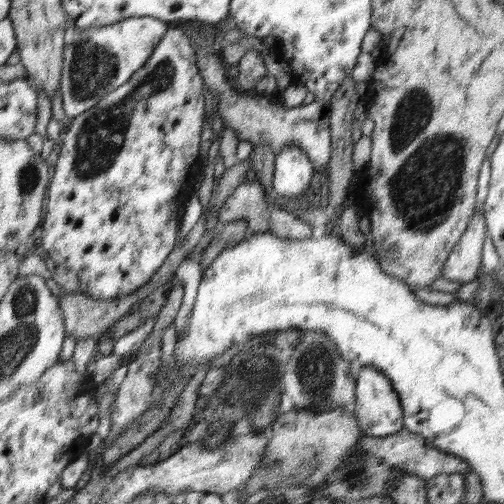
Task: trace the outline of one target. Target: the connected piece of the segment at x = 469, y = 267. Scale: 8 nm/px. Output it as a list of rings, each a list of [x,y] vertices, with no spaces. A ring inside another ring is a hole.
[[[474,214],[464,234],[449,255],[441,276],[459,282],[461,285],[473,281],[480,268],[484,236],[486,236],[484,216]]]

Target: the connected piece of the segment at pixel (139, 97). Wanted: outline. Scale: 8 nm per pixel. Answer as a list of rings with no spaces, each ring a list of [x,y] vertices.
[[[174,22],[171,30],[163,36],[155,48],[151,58],[147,60],[145,66],[139,68],[139,71],[128,80],[123,87],[116,88],[116,91],[110,92],[95,107],[84,112],[83,115],[75,117],[71,124],[66,128],[62,146],[60,146],[60,158],[55,166],[56,174],[51,180],[50,190],[48,191],[48,209],[46,220],[41,225],[43,235],[41,246],[48,251],[51,264],[62,266],[76,272],[80,280],[81,292],[95,299],[118,299],[138,291],[144,283],[147,283],[152,275],[163,266],[167,256],[174,250],[176,244],[176,232],[178,232],[178,222],[182,204],[186,204],[195,192],[194,185],[199,178],[198,168],[198,150],[200,150],[200,136],[202,136],[202,124],[204,124],[204,86],[202,78],[198,74],[198,61],[196,60],[195,50],[190,48],[191,40],[188,40],[186,32],[179,26],[179,22]]]

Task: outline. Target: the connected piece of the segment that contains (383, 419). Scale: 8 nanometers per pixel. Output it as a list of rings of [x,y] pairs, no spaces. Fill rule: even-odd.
[[[362,366],[355,382],[356,406],[354,415],[359,418],[360,428],[366,436],[382,438],[399,434],[404,427],[402,402],[391,380],[373,366]]]

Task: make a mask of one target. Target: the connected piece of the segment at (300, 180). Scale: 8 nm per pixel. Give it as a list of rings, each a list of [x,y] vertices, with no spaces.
[[[290,145],[274,159],[273,190],[276,196],[296,198],[303,194],[315,170],[302,147]]]

